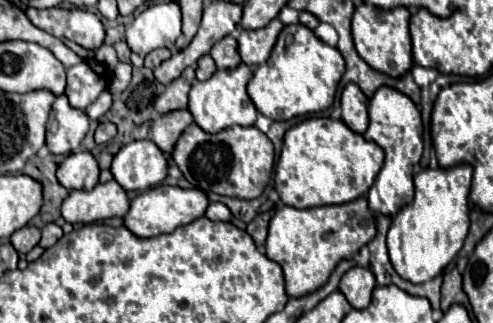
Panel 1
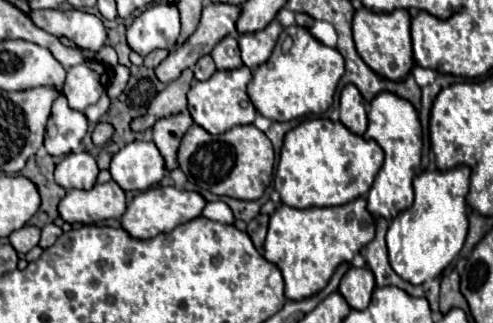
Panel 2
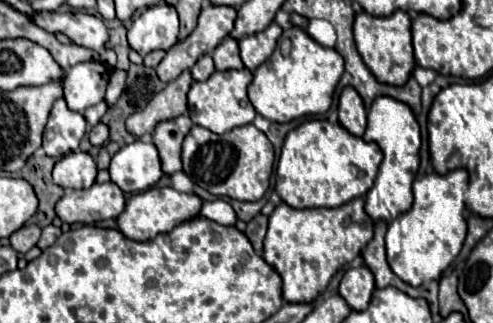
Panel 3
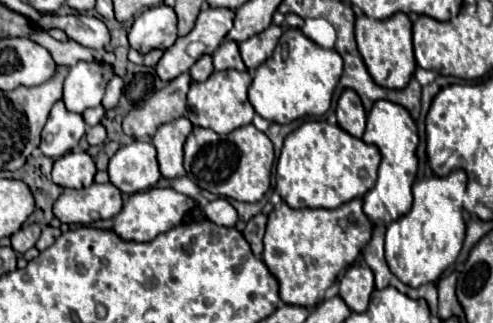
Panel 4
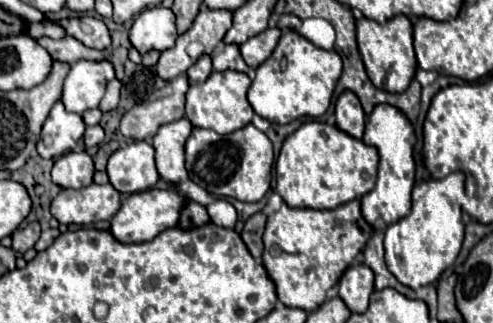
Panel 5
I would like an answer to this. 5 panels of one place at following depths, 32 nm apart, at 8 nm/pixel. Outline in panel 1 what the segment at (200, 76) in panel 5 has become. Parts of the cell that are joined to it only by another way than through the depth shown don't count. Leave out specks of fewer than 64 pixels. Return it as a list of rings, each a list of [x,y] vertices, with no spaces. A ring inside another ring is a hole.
[[[202,56],[196,62],[196,78],[198,80],[208,80],[214,72],[216,72],[216,64],[214,64],[214,60],[210,56]]]

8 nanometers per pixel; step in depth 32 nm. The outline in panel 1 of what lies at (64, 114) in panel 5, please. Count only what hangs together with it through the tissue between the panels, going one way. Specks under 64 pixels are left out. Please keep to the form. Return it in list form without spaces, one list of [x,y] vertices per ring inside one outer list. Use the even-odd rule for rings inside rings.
[[[58,96],[52,104],[52,118],[46,132],[46,146],[52,154],[76,152],[88,132],[88,116],[68,104],[66,96]]]

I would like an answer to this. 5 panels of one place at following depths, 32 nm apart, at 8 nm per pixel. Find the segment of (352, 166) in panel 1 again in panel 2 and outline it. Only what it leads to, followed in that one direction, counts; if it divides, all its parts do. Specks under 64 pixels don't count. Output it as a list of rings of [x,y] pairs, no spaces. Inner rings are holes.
[[[312,118],[286,134],[274,176],[274,188],[282,202],[292,208],[340,206],[366,196],[382,162],[384,152],[376,142],[352,134],[342,122]]]

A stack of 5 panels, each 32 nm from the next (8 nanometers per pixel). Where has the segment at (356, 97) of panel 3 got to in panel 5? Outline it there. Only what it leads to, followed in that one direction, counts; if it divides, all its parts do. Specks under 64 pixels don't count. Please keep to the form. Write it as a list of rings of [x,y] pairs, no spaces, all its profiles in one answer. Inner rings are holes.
[[[344,92],[334,106],[334,116],[336,116],[336,128],[346,132],[352,138],[362,138],[364,134],[364,110],[360,106],[360,100],[354,92]]]

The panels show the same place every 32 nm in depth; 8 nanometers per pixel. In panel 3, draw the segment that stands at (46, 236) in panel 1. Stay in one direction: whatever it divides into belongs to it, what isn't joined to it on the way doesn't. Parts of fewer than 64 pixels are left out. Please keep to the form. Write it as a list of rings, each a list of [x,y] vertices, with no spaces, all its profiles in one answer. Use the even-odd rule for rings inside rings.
[[[46,226],[46,228],[42,228],[42,236],[40,236],[40,240],[38,240],[38,248],[40,250],[44,250],[44,248],[48,248],[48,246],[52,246],[54,242],[56,242],[56,238],[62,234],[62,230],[60,228],[56,228],[56,226]]]

